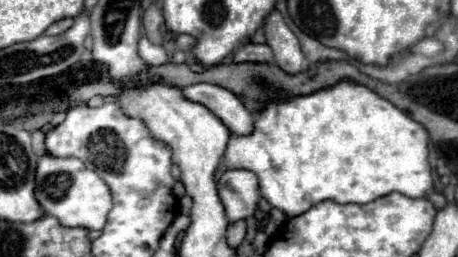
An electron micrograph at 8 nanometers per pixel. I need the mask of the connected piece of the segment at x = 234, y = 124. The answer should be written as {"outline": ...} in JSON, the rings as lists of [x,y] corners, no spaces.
{"outline":[[[206,82],[186,86],[182,88],[182,92],[188,100],[204,104],[216,118],[224,122],[224,126],[228,126],[232,134],[236,136],[252,134],[256,116],[244,108],[242,100],[234,92]]]}

